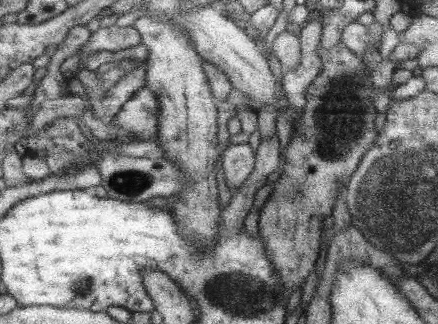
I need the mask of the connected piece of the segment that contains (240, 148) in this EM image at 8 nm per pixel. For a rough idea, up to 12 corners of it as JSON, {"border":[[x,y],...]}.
{"border":[[230,144],[222,159],[232,192],[254,174],[258,153]]}

